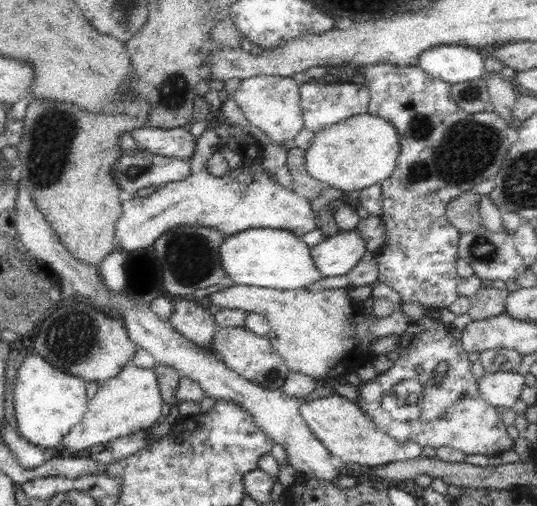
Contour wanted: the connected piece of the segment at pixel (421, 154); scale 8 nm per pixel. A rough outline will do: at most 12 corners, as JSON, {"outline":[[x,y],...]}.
{"outline":[[326,66],[370,94],[400,152],[378,282],[456,298],[448,204],[500,172],[516,130],[468,116],[419,66]]}

